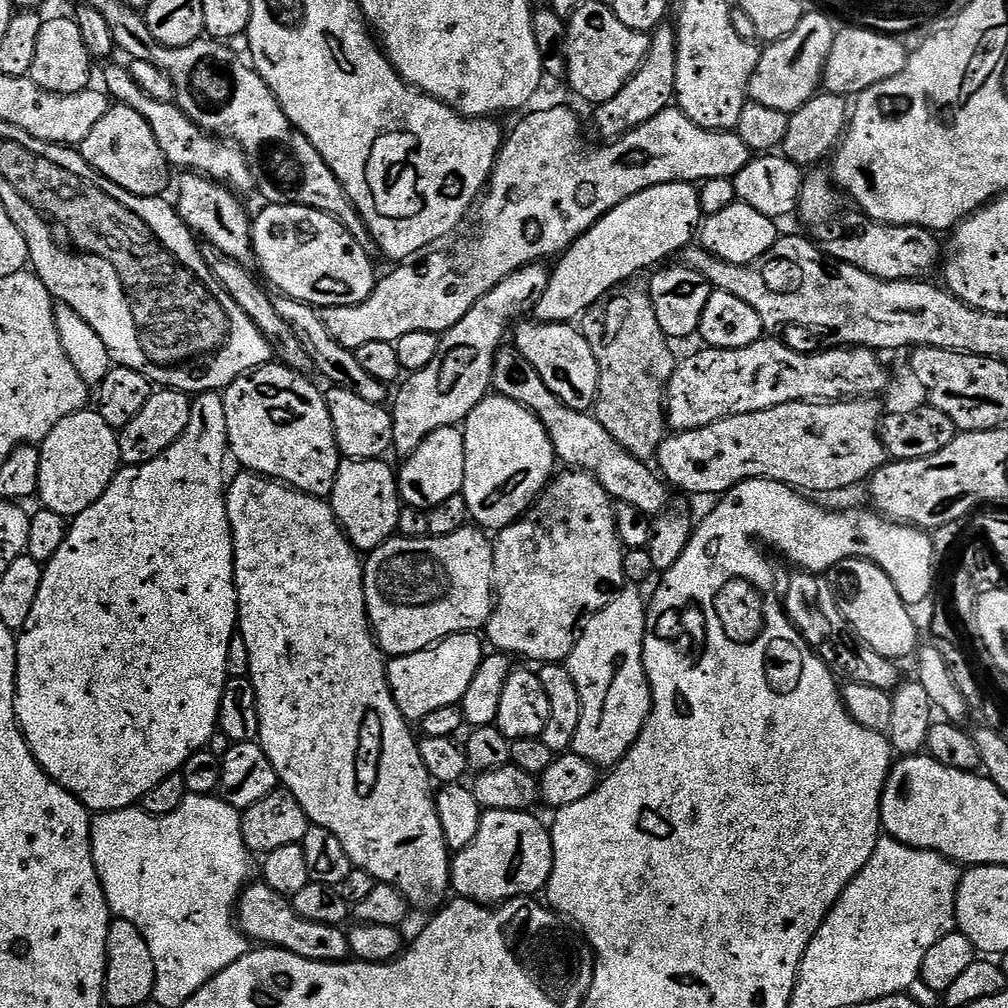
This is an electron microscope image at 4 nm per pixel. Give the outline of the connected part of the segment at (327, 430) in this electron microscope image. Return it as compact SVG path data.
M269 362L254 372L239 376L233 384L223 389L228 451L231 459L241 464L241 469L270 480L279 480L289 488L297 488L311 496L328 498L334 490L342 457L334 438L325 393L319 392L308 378L305 373L295 372L282 363Z

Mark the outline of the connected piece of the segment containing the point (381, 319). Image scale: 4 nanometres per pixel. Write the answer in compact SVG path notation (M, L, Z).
M669 106L664 112L657 114L656 117L650 118L648 122L643 122L636 129L630 130L624 136L619 136L611 142L604 142L601 148L595 148L592 144L584 141L584 132L580 129L580 120L568 108L540 108L537 112L529 111L525 120L520 120L516 124L516 129L512 133L507 133L506 139L501 143L500 153L496 156L496 164L492 168L492 177L488 180L486 191L483 193L482 199L479 201L480 221L476 224L476 229L469 234L465 240L453 239L447 245L448 252L432 252L429 251L423 257L424 261L415 268L412 262L404 262L393 270L389 276L381 275L376 282L376 288L370 294L370 298L366 298L361 304L354 306L334 306L333 308L323 309L322 315L326 330L330 330L330 338L334 338L334 342L338 342L344 348L356 349L358 346L366 346L366 342L390 342L395 344L398 338L404 337L405 334L414 334L414 330L426 330L443 334L449 332L458 322L462 322L462 318L466 318L466 314L470 314L470 310L483 298L486 294L490 294L490 290L494 290L494 286L498 286L498 282L502 282L506 278L510 278L510 274L514 274L518 270L522 270L531 264L538 264L547 261L547 256L551 258L559 257L564 251L575 242L582 234L586 234L595 226L607 212L614 210L614 206L618 206L622 202L626 202L626 198L634 198L634 194L638 194L642 190L650 190L650 186L662 186L663 184L695 184L710 179L728 179L732 180L742 170L742 166L746 166L752 161L753 152L748 149L746 142L742 142L742 138L738 138L735 130L730 132L715 132L714 130L703 129L702 126L695 125L690 118L686 118L686 114L681 112L676 106Z

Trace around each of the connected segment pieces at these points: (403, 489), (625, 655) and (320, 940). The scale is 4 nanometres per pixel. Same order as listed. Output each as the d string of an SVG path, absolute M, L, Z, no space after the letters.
M459 427L434 430L403 461L398 468L398 483L401 501L407 506L429 509L438 506L438 502L446 502L446 498L454 498L464 491L466 478L466 446L464 434Z
M625 586L602 610L591 613L583 621L566 661L570 678L578 686L578 698L582 698L582 718L578 718L578 734L574 734L570 751L600 770L616 767L642 734L652 712L652 691L644 669L648 606L639 590Z
M263 882L249 883L240 893L234 916L240 931L257 945L282 948L285 952L293 952L314 962L342 964L349 959L348 933L343 927L304 919L295 911L289 897L270 890L270 886Z

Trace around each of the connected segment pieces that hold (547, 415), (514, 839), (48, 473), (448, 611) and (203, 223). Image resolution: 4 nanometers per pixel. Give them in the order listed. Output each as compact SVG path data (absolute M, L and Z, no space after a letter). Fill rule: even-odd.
M501 346L496 351L491 391L518 402L534 413L554 446L557 461L569 469L589 472L608 491L613 501L634 506L650 518L659 516L669 507L670 488L661 473L651 463L631 456L594 415L566 407L562 398L558 398L558 394L542 382L542 374L534 370L530 358L526 358L515 346Z
M488 810L481 815L474 842L450 860L450 888L457 897L497 906L503 900L532 898L547 889L552 876L552 833L532 814L528 810Z
M95 410L75 412L62 418L62 422L58 422L54 430L50 430L39 449L39 503L65 518L74 518L82 514L82 510L94 506L94 502L102 498L122 467L117 429L111 428L106 418L102 418Z
M465 526L454 534L426 535L420 539L393 538L367 553L364 565L364 593L372 635L385 657L395 658L426 650L448 636L479 633L488 623L494 607L493 541L476 526Z
M184 174L180 180L180 193L174 199L174 207L179 212L180 217L184 219L185 226L192 231L205 245L213 244L219 255L225 256L227 260L233 260L239 264L248 266L253 263L254 253L252 250L252 220L250 212L244 209L244 204L239 195L233 189L209 180L206 176L199 174Z

